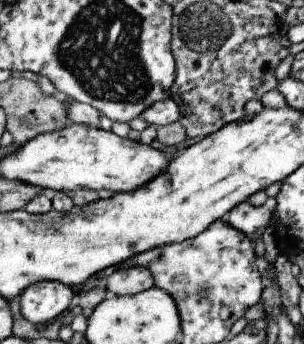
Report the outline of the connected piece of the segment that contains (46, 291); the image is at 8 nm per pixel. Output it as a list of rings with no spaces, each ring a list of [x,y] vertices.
[[[40,281],[18,295],[20,314],[32,324],[48,324],[75,300],[75,290],[58,281]]]

